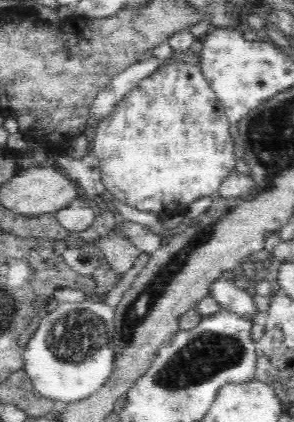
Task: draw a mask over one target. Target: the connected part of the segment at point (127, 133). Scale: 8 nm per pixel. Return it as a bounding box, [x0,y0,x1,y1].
[92,62,235,220]

